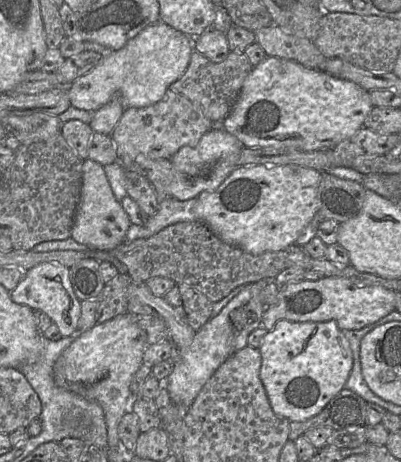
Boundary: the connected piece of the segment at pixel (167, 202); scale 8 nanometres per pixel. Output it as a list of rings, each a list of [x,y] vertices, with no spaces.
[[[172,197],[164,199],[162,202],[159,202],[157,213],[149,217],[145,225],[130,225],[126,233],[125,242],[149,238],[162,229],[179,222],[196,221],[196,203],[197,197],[185,201],[180,201]]]

